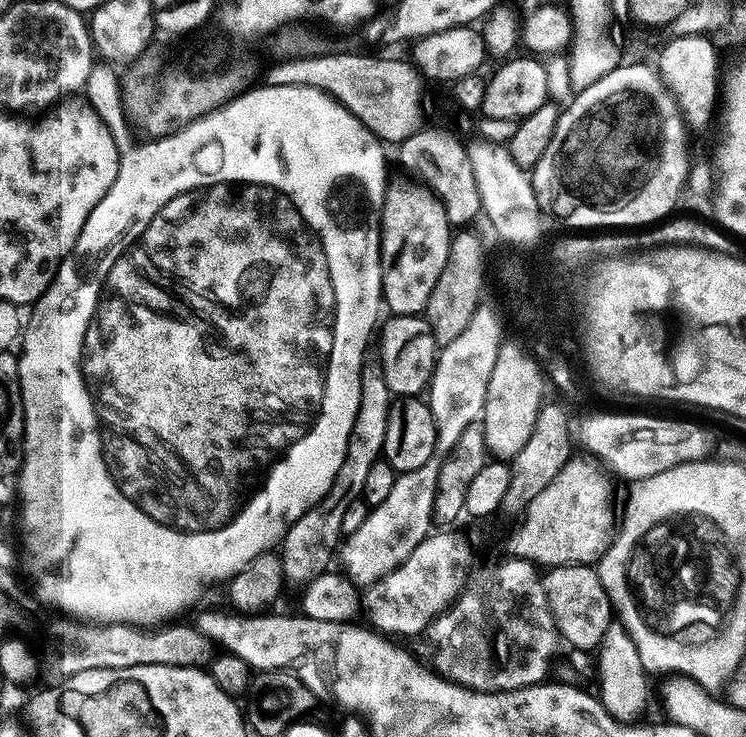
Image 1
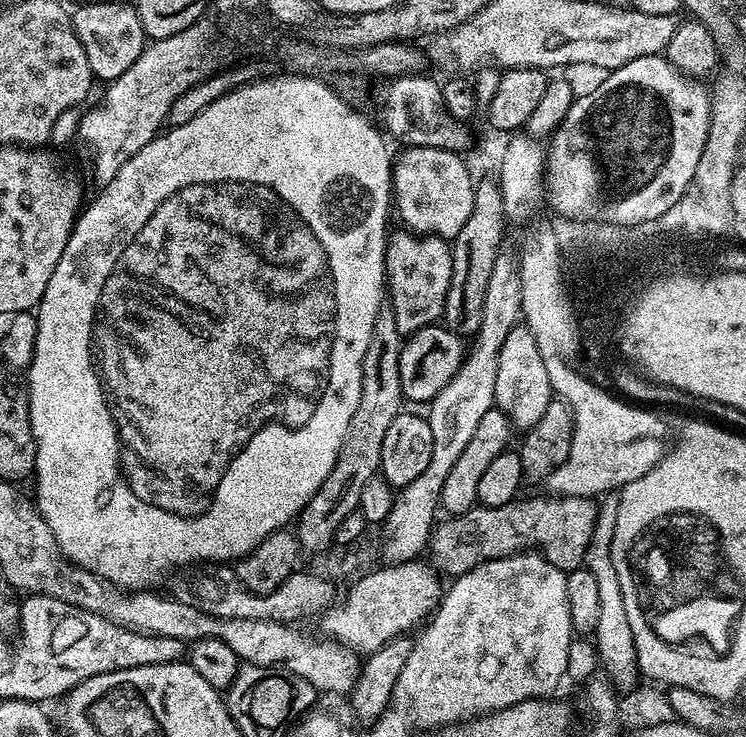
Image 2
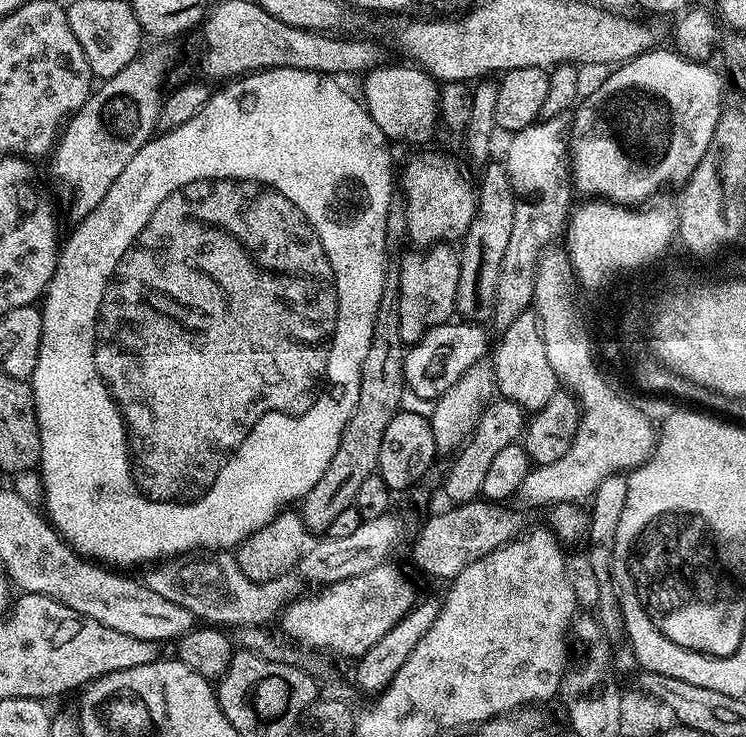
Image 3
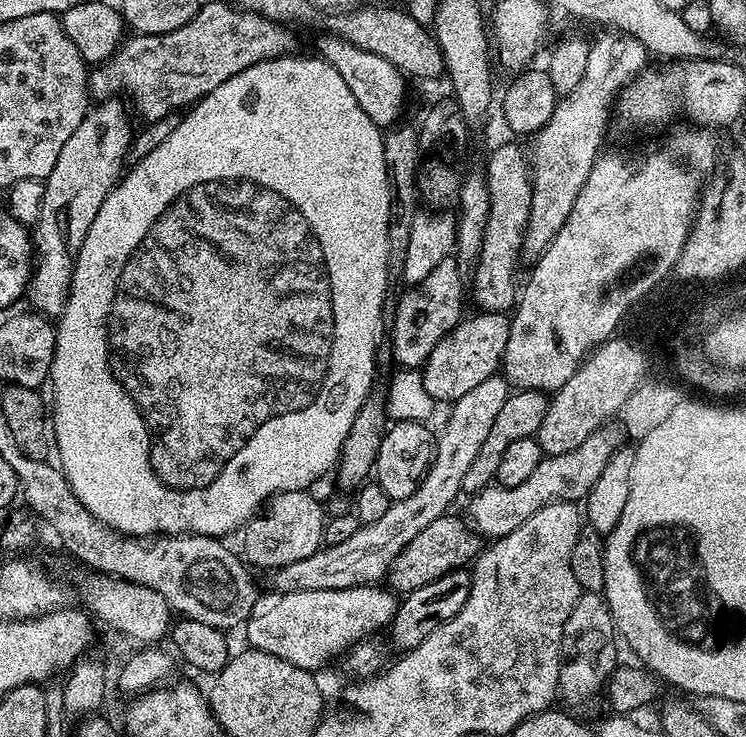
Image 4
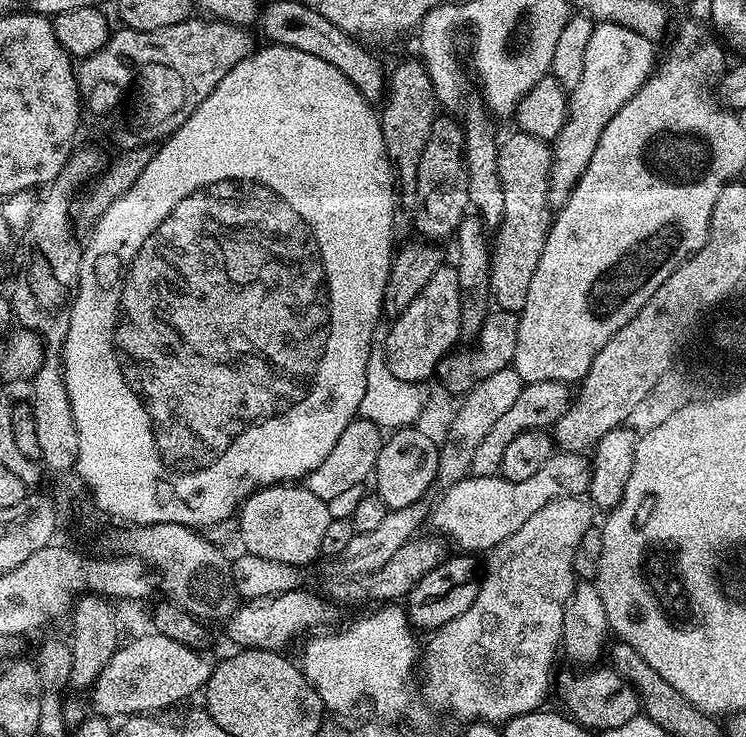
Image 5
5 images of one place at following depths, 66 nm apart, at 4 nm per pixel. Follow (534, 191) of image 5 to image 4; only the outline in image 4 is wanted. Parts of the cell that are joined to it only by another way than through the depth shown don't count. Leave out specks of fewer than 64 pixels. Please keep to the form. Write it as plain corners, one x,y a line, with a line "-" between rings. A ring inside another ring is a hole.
516,144
498,145
488,156
486,175
490,216
482,234
482,250
476,259
476,267
470,273
470,296
476,299
477,309
507,313
518,300
516,259
522,256
532,201
532,173
525,149
523,152

